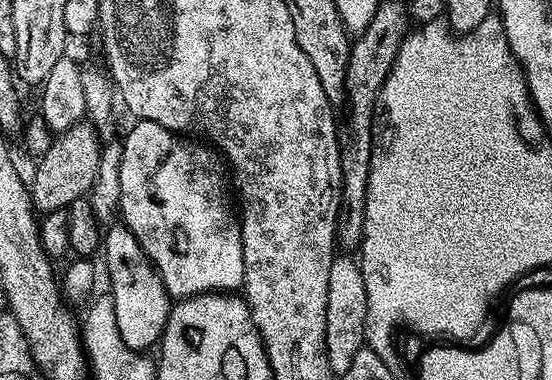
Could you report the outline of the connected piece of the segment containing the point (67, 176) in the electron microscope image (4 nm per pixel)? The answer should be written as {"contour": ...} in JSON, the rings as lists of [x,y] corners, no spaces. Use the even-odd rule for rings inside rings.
{"contour":[[[90,122],[74,124],[52,139],[49,150],[34,165],[35,181],[30,181],[34,211],[46,214],[58,208],[68,209],[75,200],[86,197],[98,176],[101,137]]]}

